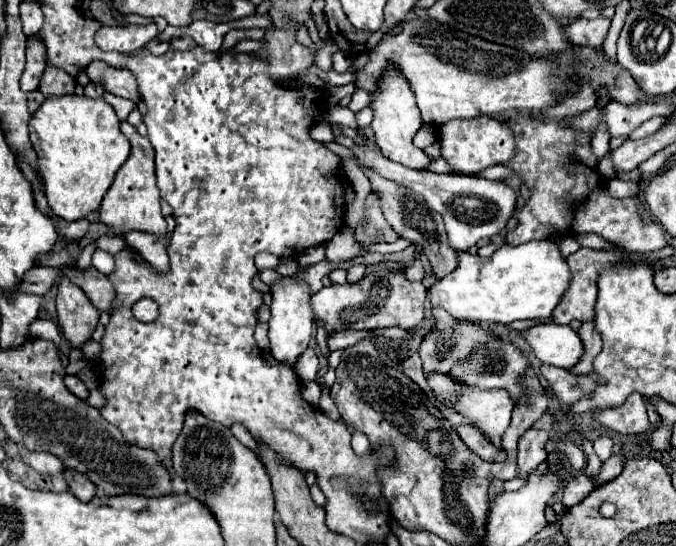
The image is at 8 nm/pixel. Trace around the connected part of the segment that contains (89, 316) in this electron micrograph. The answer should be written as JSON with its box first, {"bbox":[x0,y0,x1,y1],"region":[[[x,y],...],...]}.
{"bbox":[56,277,98,347],"region":[[[66,277],[58,285],[56,309],[58,323],[72,347],[80,347],[86,339],[90,339],[98,325],[98,311],[92,307],[90,299],[80,291],[80,287],[70,283]]]}

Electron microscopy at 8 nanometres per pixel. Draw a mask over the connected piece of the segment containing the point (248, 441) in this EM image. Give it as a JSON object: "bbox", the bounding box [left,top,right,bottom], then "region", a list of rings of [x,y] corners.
{"bbox":[230,423,258,453],"region":[[[234,423],[234,425],[230,427],[230,429],[232,429],[232,433],[234,433],[234,437],[236,437],[236,439],[238,439],[240,443],[244,443],[246,447],[250,447],[252,451],[256,451],[256,453],[258,453],[258,449],[256,449],[256,441],[254,441],[254,437],[250,435],[250,431],[248,431],[248,429],[244,429],[244,427],[242,427],[242,423]]]}

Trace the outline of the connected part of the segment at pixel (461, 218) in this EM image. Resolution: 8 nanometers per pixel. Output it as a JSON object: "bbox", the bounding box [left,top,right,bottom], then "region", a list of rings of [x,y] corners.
{"bbox":[352,135,520,251],"region":[[[368,135],[370,139],[370,147],[366,145],[356,145],[352,151],[362,159],[362,163],[366,167],[372,167],[374,171],[378,171],[382,177],[396,181],[398,185],[404,185],[416,193],[420,193],[424,197],[424,201],[444,217],[444,225],[446,225],[446,233],[448,233],[448,243],[452,249],[456,251],[468,251],[472,245],[478,245],[480,239],[482,241],[490,241],[490,237],[502,233],[506,229],[506,223],[510,217],[514,217],[516,205],[518,205],[518,197],[520,191],[514,189],[512,185],[508,185],[506,181],[490,181],[484,177],[476,177],[476,175],[440,175],[440,173],[432,173],[432,171],[416,171],[416,169],[408,169],[400,163],[394,163],[390,159],[386,159],[378,147],[374,145],[374,137]]]}

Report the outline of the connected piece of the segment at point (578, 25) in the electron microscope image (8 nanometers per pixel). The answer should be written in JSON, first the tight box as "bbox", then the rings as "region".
{"bbox":[564,17,610,47],"region":[[[598,17],[594,21],[588,19],[574,19],[572,23],[568,23],[564,27],[566,39],[574,45],[592,45],[592,47],[600,47],[606,33],[610,29],[610,21],[604,17]]]}

